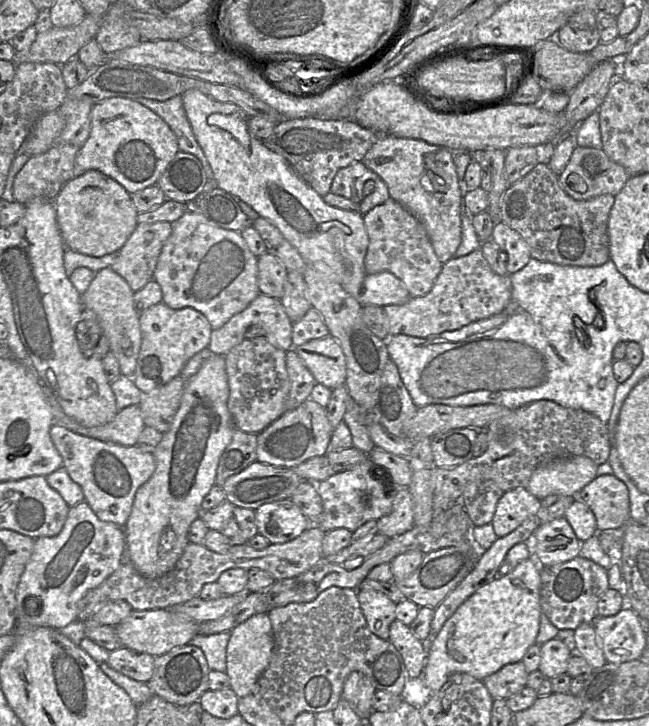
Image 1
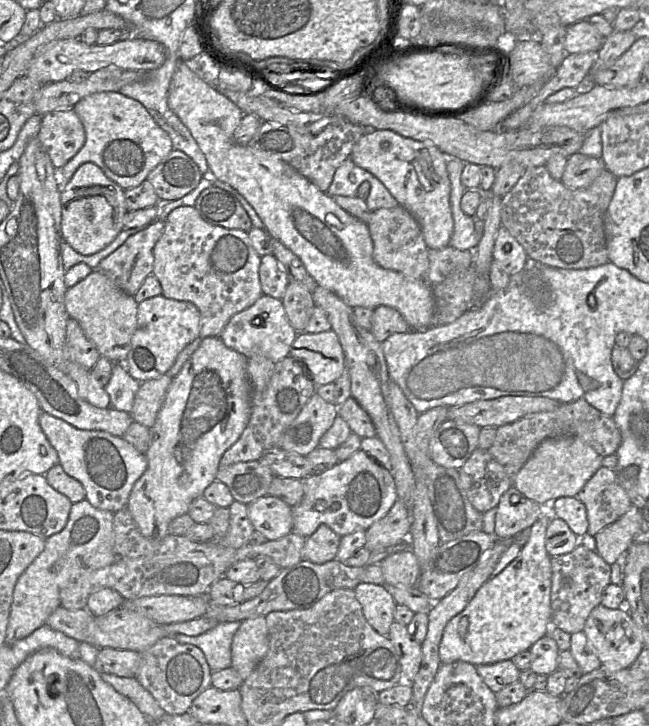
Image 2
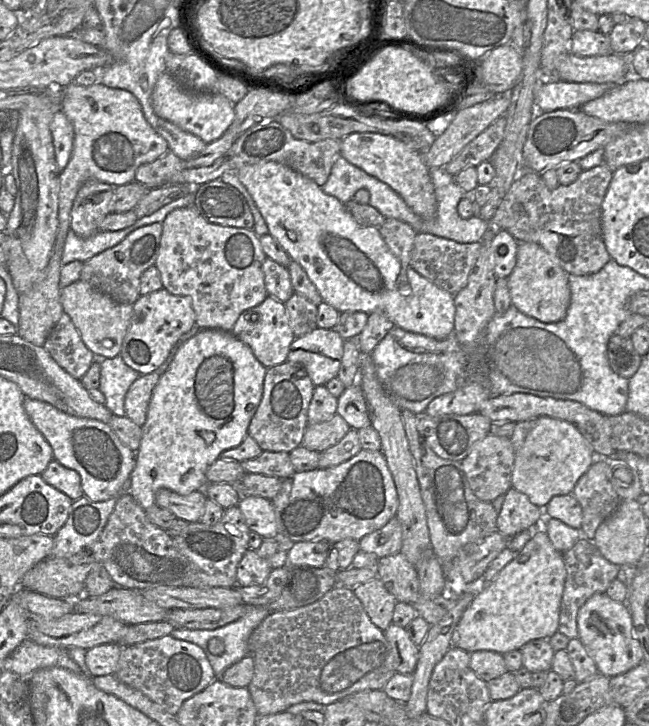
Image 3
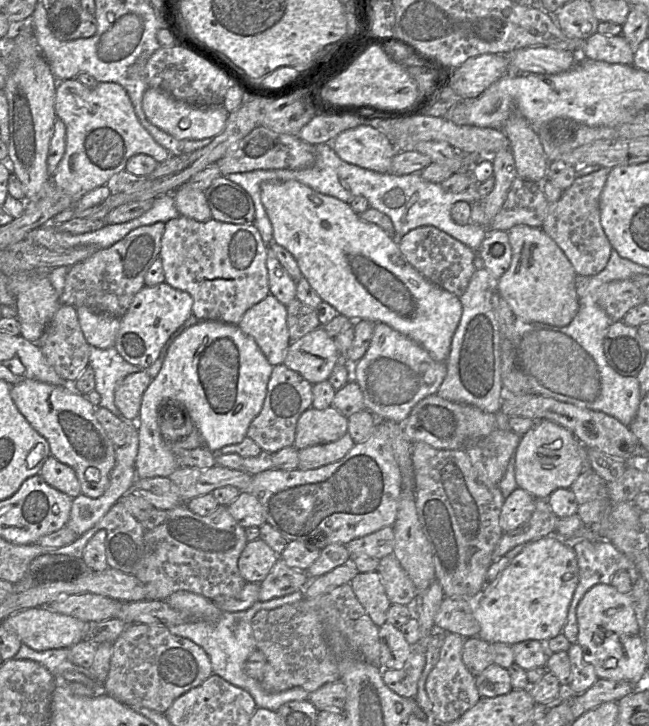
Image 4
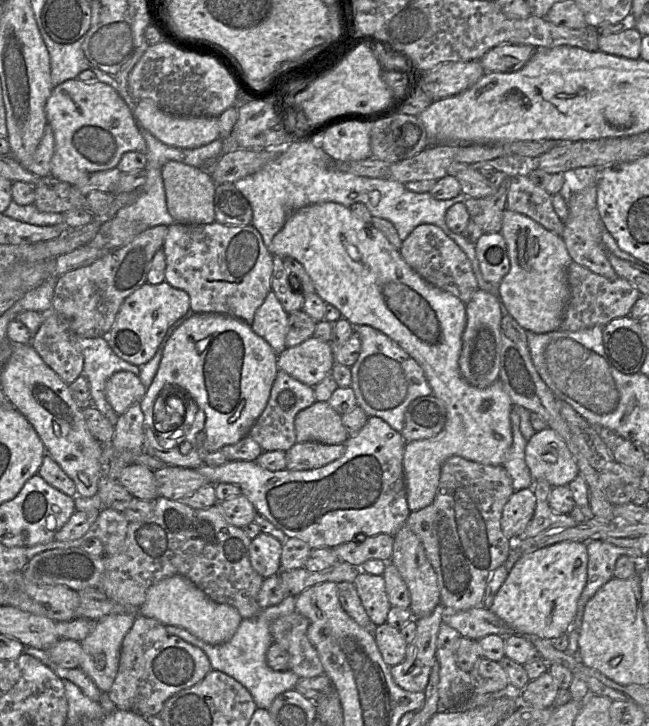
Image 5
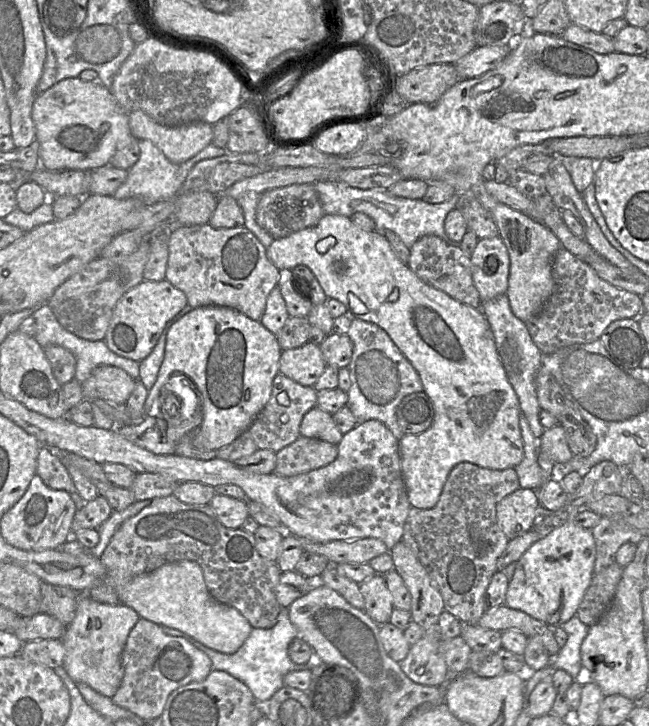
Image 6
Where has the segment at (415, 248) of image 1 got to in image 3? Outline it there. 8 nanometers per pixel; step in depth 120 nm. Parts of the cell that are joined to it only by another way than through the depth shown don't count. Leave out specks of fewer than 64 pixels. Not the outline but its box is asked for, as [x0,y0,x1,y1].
[379,218,416,266]

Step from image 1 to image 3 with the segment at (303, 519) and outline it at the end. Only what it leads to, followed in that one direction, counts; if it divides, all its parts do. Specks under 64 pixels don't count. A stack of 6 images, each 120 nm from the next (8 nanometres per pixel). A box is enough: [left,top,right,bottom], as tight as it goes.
[238,495,279,538]

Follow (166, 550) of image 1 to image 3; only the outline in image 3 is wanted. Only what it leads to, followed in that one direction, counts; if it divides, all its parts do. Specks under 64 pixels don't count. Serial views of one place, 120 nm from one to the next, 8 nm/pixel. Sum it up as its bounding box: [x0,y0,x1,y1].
[129,329,267,510]

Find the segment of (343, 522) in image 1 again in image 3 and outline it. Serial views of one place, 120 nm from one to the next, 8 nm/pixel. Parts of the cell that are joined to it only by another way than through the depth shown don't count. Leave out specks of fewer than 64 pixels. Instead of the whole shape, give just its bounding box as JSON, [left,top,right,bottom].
[271,449,398,544]

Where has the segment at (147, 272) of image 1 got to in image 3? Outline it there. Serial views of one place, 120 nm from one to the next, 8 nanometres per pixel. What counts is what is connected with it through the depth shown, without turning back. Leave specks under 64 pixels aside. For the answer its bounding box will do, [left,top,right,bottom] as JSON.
[80,222,161,305]

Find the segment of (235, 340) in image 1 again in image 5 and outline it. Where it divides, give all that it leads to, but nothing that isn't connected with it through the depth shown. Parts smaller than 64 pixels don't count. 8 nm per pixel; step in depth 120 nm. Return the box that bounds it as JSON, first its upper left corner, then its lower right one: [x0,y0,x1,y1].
[250,291,289,354]

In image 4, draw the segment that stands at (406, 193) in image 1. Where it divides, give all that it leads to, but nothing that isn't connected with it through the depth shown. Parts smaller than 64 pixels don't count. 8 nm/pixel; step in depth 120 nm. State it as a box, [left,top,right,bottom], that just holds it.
[330,125,396,173]

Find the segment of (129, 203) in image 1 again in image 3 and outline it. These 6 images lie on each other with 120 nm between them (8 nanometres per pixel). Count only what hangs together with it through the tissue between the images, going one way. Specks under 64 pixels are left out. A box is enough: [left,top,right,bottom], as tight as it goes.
[70,179,114,237]

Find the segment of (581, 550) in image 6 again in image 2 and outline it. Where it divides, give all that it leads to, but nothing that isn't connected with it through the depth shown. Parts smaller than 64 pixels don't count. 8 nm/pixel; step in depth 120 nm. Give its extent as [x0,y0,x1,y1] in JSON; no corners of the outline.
[439,508,552,666]

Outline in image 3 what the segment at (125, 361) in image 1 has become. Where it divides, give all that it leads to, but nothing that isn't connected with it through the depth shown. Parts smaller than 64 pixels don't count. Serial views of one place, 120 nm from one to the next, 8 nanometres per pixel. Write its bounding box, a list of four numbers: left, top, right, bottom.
[60,279,133,359]

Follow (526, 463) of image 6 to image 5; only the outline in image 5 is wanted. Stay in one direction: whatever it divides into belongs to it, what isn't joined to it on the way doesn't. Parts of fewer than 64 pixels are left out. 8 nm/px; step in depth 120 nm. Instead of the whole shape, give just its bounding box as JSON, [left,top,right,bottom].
[502,410,534,491]

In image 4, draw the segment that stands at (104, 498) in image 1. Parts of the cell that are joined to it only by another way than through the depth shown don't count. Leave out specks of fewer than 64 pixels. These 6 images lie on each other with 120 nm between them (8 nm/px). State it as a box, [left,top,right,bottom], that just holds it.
[10,379,117,498]

